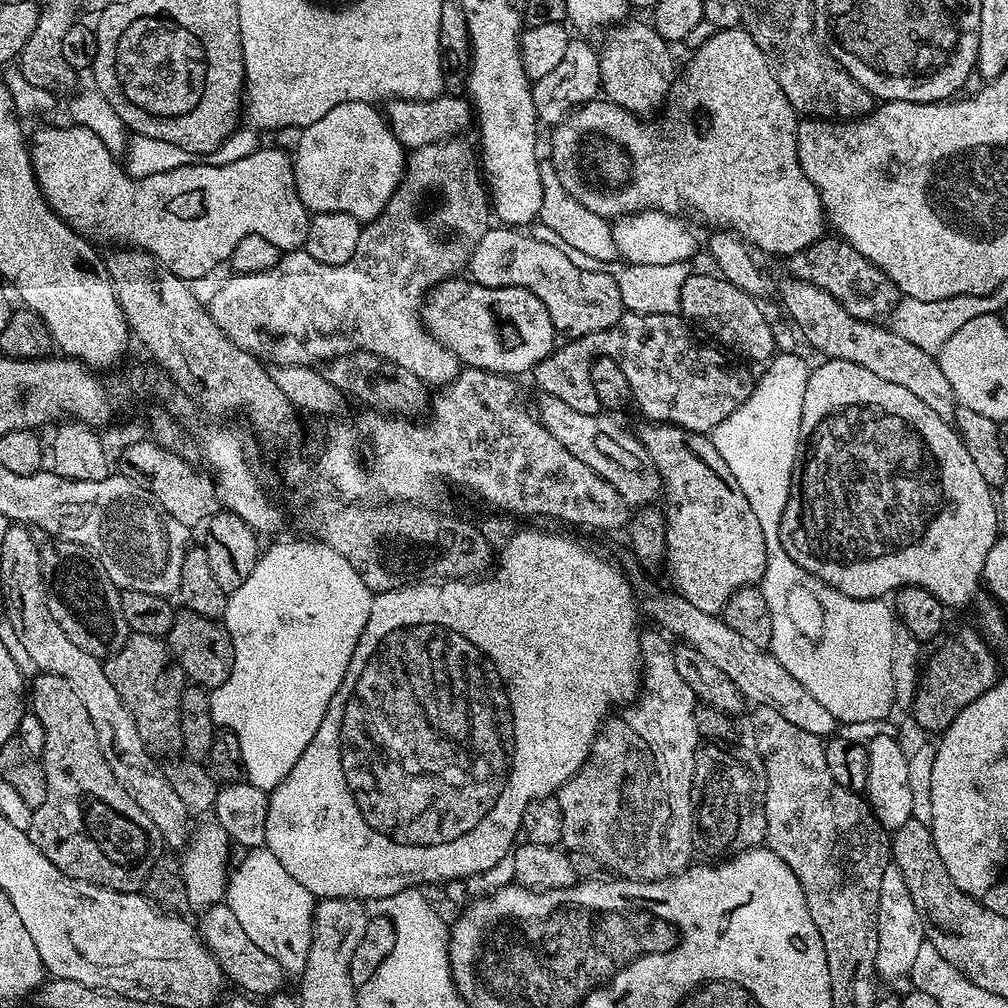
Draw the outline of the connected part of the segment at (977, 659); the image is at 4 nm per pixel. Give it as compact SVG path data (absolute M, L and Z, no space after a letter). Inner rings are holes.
M979 635L976 636L964 636L961 640L948 640L944 645L941 646L940 649L937 650L936 653L933 654L932 657L928 660L928 665L923 665L922 675L919 677L918 683L916 685L916 696L912 700L912 706L910 709L910 715L916 719L916 724L920 728L925 728L928 732L936 732L935 734L942 734L944 731L948 729L950 726L950 722L954 722L954 718L958 718L958 714L962 710L966 710L966 706L970 706L970 702L974 702L974 698L978 698L982 695L983 692L988 690L992 683L996 681L996 677L998 675L998 669L996 669L996 660L992 657L993 649L989 647L987 643Z

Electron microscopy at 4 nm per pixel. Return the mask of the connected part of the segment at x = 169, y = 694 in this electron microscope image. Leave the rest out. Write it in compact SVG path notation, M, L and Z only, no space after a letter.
M150 634L129 635L127 642L107 657L103 665L106 678L110 678L110 686L118 690L144 741L160 748L177 743L180 740L177 727L181 721L180 699L186 687L186 677L167 643Z

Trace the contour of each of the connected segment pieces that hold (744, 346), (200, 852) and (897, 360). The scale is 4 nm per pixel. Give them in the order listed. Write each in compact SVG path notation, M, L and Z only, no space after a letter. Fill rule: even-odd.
M696 270L686 278L686 282L682 282L679 311L693 325L701 324L713 336L713 341L721 340L716 342L725 349L733 348L740 355L737 357L753 362L752 360L768 360L772 355L777 355L776 336L772 333L760 304L757 297L738 290L738 286L734 286L723 276L703 276L700 270Z
M215 822L200 824L196 830L194 828L191 835L187 837L187 844L188 849L185 850L184 856L179 857L179 862L182 878L186 882L189 901L193 905L200 904L199 906L221 903L225 899L224 887L228 884L226 903L230 906L230 910L234 910L238 923L241 924L242 930L246 930L246 935L253 940L254 946L266 950L266 954L270 954L270 958L274 958L274 962L278 962L278 966L282 966L285 973L303 973L310 954L312 923L316 917L317 901L310 894L310 890L306 890L306 886L302 886L302 882L298 882L298 878L290 875L286 866L282 866L282 862L278 862L278 858L274 858L274 854L266 846L251 849L245 855L248 857L233 870L232 877L228 880L228 844L230 845L230 838L223 826Z
M795 278L787 279L780 284L780 300L784 303L789 318L796 323L797 330L804 335L805 342L814 351L821 352L821 357L854 362L858 366L870 370L872 374L878 374L878 378L882 378L886 382L898 382L898 386L906 386L906 390L910 390L910 394L914 394L917 398L922 398L922 402L926 402L926 406L930 406L930 410L934 410L934 414L938 414L938 418L951 421L955 417L958 407L956 395L950 390L950 382L946 382L946 374L942 374L942 366L933 353L919 349L918 346L914 346L914 342L906 342L906 338L893 332L891 327L884 325L883 328L880 325L883 323L854 318L846 310L846 306L839 304L833 296L826 294L818 286Z

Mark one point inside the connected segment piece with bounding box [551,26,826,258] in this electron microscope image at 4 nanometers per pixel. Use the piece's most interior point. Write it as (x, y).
(744, 173)

